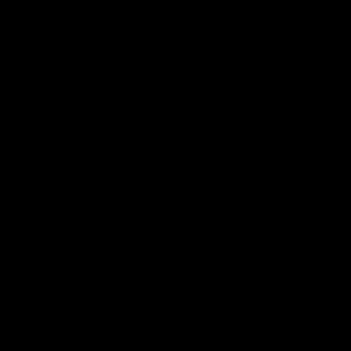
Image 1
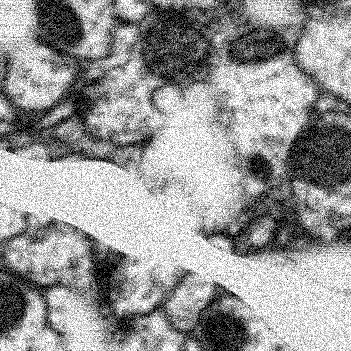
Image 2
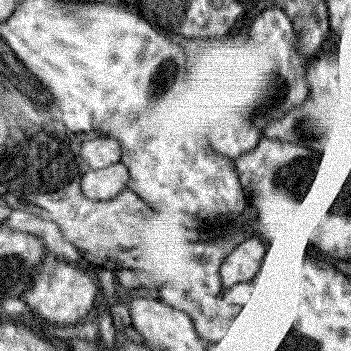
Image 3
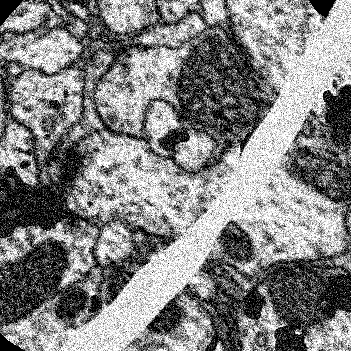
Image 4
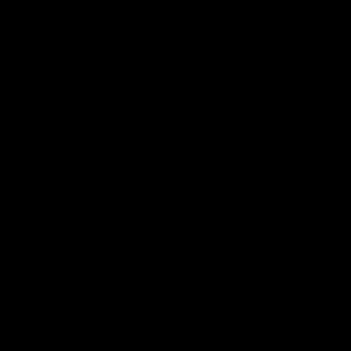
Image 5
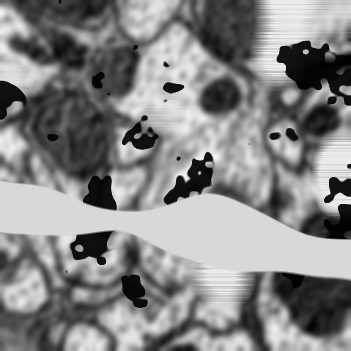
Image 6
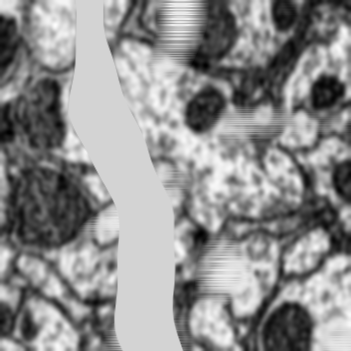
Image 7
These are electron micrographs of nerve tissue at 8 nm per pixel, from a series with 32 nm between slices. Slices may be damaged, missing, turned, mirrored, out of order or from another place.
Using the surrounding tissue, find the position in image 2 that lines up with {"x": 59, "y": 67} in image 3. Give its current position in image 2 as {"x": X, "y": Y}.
{"x": 258, "y": 85}

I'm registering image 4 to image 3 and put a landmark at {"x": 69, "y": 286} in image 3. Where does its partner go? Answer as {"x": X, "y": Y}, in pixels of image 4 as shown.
{"x": 126, "y": 14}

